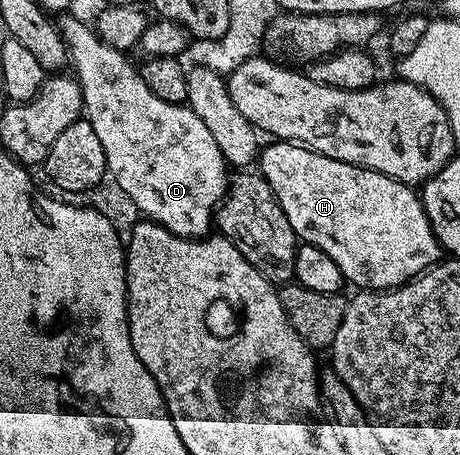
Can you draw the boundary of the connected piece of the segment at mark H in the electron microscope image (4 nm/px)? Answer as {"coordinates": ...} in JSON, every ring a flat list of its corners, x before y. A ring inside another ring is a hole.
{"coordinates":[[271,142,271,145,264,147,259,153,257,161,258,171,269,182,269,186,273,190,275,200,281,206,281,210,285,210,285,218,289,218,289,226,293,226,296,237,304,244,312,244,321,250,325,250,325,254,329,254,329,258,333,258,333,262,337,262,337,266,341,270,344,281,351,280,359,290,394,290,400,288,402,284,407,284,416,276,423,275,428,268,435,267,441,260,441,249,439,239,433,234,429,218,423,209,422,199,417,195,416,189,409,184,403,184,399,180,389,178,380,172,374,172,368,168,358,168,356,164,346,164,340,160,334,160,328,156,322,156,311,151,310,148,304,148,298,144,290,142]]}

